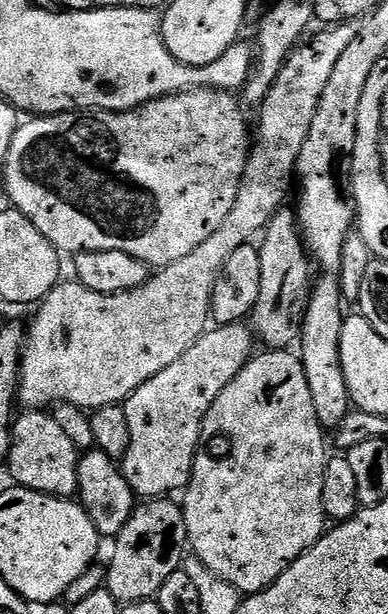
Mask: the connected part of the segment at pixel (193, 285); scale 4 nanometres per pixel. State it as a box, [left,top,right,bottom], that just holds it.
[16,22,359,410]

